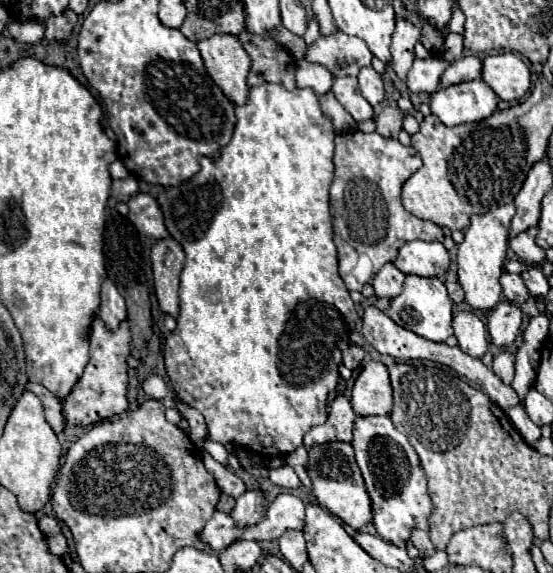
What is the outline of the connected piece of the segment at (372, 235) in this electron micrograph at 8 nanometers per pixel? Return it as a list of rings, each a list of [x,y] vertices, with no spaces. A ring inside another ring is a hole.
[[[335,132],[335,180],[331,184],[331,214],[333,214],[333,228],[337,232],[337,242],[345,242],[349,248],[355,248],[359,252],[357,264],[351,270],[353,278],[345,278],[344,283],[349,290],[361,290],[361,284],[373,280],[379,268],[387,262],[391,262],[397,256],[397,250],[401,244],[409,240],[423,240],[443,242],[443,230],[429,222],[421,220],[417,216],[411,216],[403,204],[401,204],[401,184],[421,168],[421,158],[413,146],[403,146],[395,138],[383,138],[377,132],[365,134],[365,132]]]

